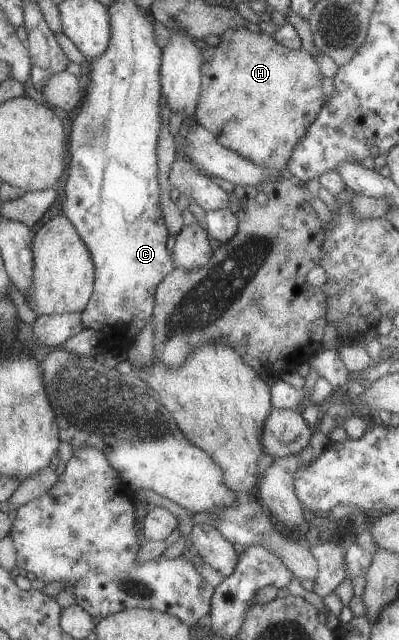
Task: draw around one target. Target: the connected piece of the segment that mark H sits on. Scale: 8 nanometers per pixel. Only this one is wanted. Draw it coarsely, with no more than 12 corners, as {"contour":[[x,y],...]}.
{"contour":[[226,29],[195,121],[281,171],[323,105],[316,61]]}

